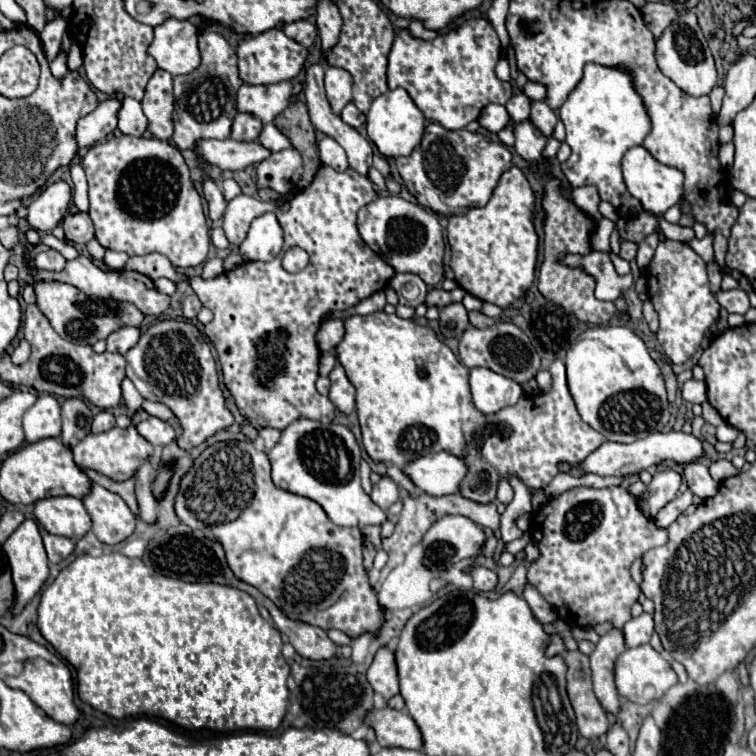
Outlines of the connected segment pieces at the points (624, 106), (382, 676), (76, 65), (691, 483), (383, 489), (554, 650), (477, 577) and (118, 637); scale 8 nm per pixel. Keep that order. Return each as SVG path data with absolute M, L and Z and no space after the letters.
M588 63L584 67L582 81L558 109L558 115L566 127L566 143L572 149L570 159L562 163L562 173L566 175L570 185L594 185L600 193L600 199L612 203L620 217L644 211L640 201L636 201L628 193L620 171L622 155L630 147L642 145L644 137L650 131L650 119L640 95L632 87L632 77L620 69Z
M388 647L380 649L368 669L368 683L376 693L384 697L384 701L390 701L394 695L398 695L398 675L396 675L396 663L394 655Z
M74 43L68 51L68 69L78 71L80 67L82 67L82 51L80 51L80 45Z
M688 463L684 469L684 479L686 479L690 491L700 499L714 497L720 487L720 483L712 479L708 467L702 463Z
M382 477L382 479L374 485L370 497L372 497L372 501L374 501L378 507L388 509L392 503L398 501L398 483L392 481L390 477Z
M552 633L550 635L550 643L548 643L548 649L546 649L546 657L554 657L554 655L562 655L564 653L564 639L562 635L558 633Z
M474 567L472 577L476 591L494 591L498 585L498 575L486 567Z
M108 553L100 557L92 555L80 555L76 557L68 567L64 567L52 585L48 585L42 593L40 605L38 605L38 629L44 635L44 639L66 659L70 665L74 665L78 675L78 697L94 707L96 711L102 711L110 717L123 719L128 717L152 717L152 719L166 719L172 725L178 725L182 729L210 729L218 733L234 733L234 731L274 731L284 719L286 705L288 705L288 687L286 679L290 675L290 667L286 659L282 657L282 639L280 631L272 627L268 621L264 621L258 613L256 601L234 587L218 585L218 583L184 583L180 579L170 579L154 569L148 569L142 559L130 559L122 553Z

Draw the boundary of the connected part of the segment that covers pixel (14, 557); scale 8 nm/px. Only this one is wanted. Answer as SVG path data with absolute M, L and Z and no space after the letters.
M24 519L24 523L8 537L4 543L4 553L16 585L14 613L18 613L48 579L48 559L34 519Z

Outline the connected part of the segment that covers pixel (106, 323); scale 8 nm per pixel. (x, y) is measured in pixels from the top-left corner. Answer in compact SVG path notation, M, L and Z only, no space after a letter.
M36 283L34 285L36 297L38 297L38 307L40 311L48 317L50 325L54 331L64 337L70 343L80 343L80 345L94 345L96 341L106 339L110 333L114 333L120 327L136 327L140 329L142 319L146 317L136 305L126 303L126 301L104 301L98 297L88 297L74 285L66 283Z

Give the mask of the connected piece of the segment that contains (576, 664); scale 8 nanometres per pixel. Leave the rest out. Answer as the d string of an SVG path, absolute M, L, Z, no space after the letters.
M568 651L564 655L564 661L568 665L566 691L576 711L576 725L578 725L580 735L586 739L604 735L610 727L610 721L604 707L600 705L600 701L596 699L592 691L588 657L580 651Z

